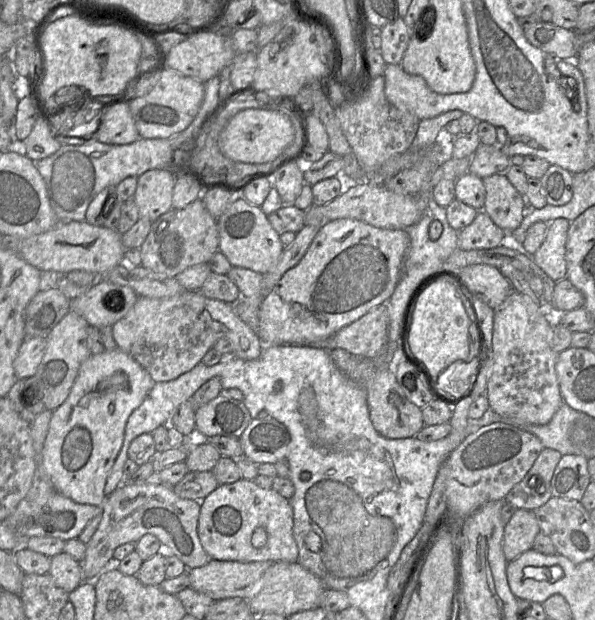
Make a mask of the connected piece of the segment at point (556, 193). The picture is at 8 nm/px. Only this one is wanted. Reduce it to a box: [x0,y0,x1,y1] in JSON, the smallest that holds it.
[540,165,573,206]

